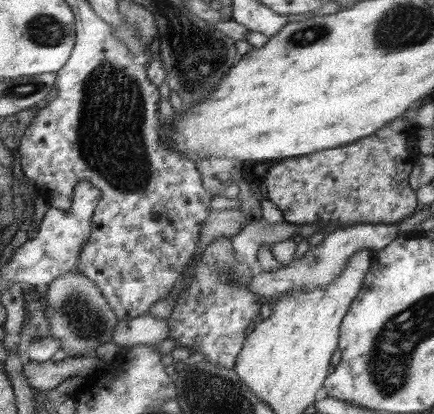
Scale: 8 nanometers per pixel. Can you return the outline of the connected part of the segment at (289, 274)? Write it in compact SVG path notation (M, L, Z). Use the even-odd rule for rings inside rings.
M358 224L337 229L326 236L317 247L309 249L302 258L293 259L288 267L282 268L279 272L260 272L260 274L253 276L249 289L258 296L273 298L273 296L287 293L290 290L312 290L317 286L331 284L346 269L348 259L354 257L356 253L360 253L360 250L385 247L389 242L397 239L399 237L397 225Z

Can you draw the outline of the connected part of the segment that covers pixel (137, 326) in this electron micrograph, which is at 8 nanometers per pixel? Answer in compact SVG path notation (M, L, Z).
M144 313L132 320L122 320L116 329L114 343L121 347L136 347L137 345L156 346L168 339L166 319L154 318Z

